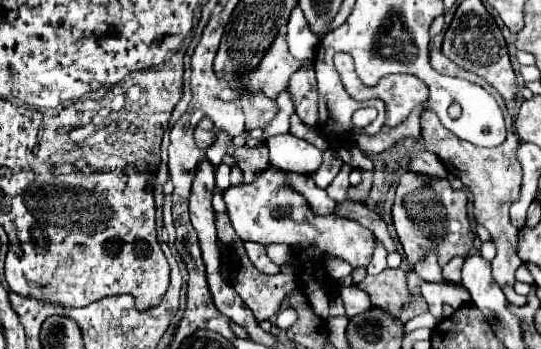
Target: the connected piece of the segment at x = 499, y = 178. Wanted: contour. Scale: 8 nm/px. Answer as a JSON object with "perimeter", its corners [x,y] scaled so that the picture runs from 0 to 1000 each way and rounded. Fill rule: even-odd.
{"perimeter":[[[799,143],[795,149],[795,183],[802,201],[824,212],[824,218],[847,218],[847,223],[858,223],[865,235],[876,235],[876,241],[887,241],[895,258],[902,258],[924,298],[928,321],[932,321],[932,338],[935,338],[935,367],[939,367],[939,395],[917,418],[917,424],[884,424],[876,413],[865,413],[861,401],[850,401],[847,390],[839,390],[828,367],[817,361],[808,330],[799,318],[784,318],[776,332],[776,358],[780,401],[784,401],[784,418],[787,430],[802,436],[813,464],[828,481],[828,493],[839,493],[854,527],[865,539],[869,562],[872,562],[872,579],[876,579],[876,625],[902,653],[906,676],[909,676],[909,693],[917,699],[917,734],[909,745],[909,797],[917,802],[921,819],[950,819],[954,814],[954,797],[950,797],[950,779],[957,774],[957,762],[965,756],[965,745],[957,739],[957,728],[950,722],[954,711],[954,665],[957,653],[950,653],[943,642],[943,625],[939,625],[939,602],[943,590],[950,585],[950,573],[957,573],[961,562],[961,539],[965,539],[965,481],[957,481],[957,464],[950,458],[950,436],[961,413],[954,378],[950,378],[950,361],[946,361],[946,338],[935,315],[935,298],[928,287],[928,275],[898,235],[891,229],[887,218],[876,218],[872,206],[861,206],[854,201],[850,189],[843,189],[832,166],[824,166],[813,143]]]}

